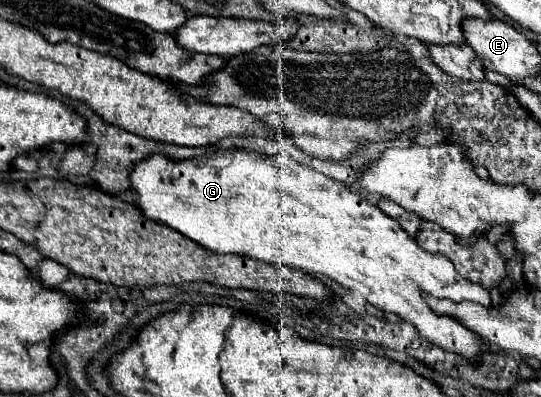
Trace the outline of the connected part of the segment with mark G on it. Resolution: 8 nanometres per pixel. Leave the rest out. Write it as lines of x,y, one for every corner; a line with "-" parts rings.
231,148
211,156
199,156
195,160
167,160
167,156
155,154
135,164
135,168
129,172
129,182
135,206
147,220
163,224
211,252
245,254
255,260
281,264
311,274
323,274
335,280
339,286
363,294
363,298
375,308
397,314
405,322
411,322
419,330
421,338
427,338
445,350
473,358
483,348
483,340
457,320
433,314
421,298
421,290
435,298
449,298
453,302
471,300
483,306
491,306
489,292
473,282
459,282
459,274
445,256
435,256
421,250
391,216
367,202
357,190
323,176
313,168
293,162
287,152
263,156
259,152

